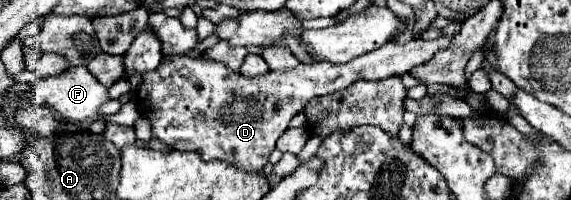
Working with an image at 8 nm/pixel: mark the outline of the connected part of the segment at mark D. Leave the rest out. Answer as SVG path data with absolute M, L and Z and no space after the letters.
M442 34L436 40L414 38L408 44L390 42L346 64L298 64L298 68L290 72L268 72L258 80L244 78L240 72L232 72L214 60L172 54L166 56L156 70L142 74L142 88L138 86L134 102L140 114L150 120L152 136L166 146L198 152L204 162L222 160L242 172L262 172L268 156L276 148L276 140L312 98L344 90L358 80L378 82L404 74L412 66L430 60L436 52L446 50L452 40L454 36Z

